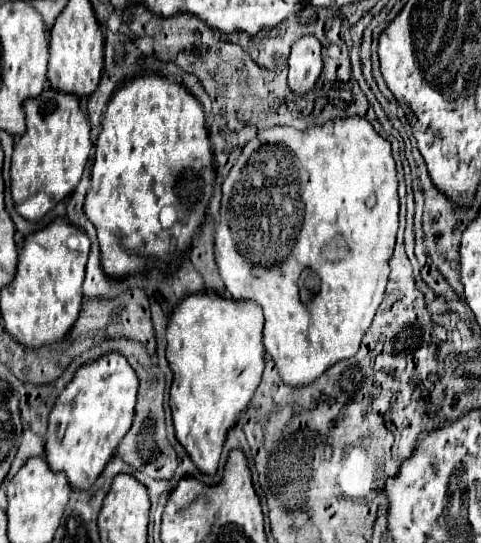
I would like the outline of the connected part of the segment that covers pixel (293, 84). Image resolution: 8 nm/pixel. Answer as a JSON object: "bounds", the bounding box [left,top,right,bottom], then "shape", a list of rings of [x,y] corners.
{"bounds":[289,35,323,95],"shape":[[[305,35],[295,41],[289,55],[289,87],[305,95],[315,89],[323,73],[323,47],[315,35]]]}

